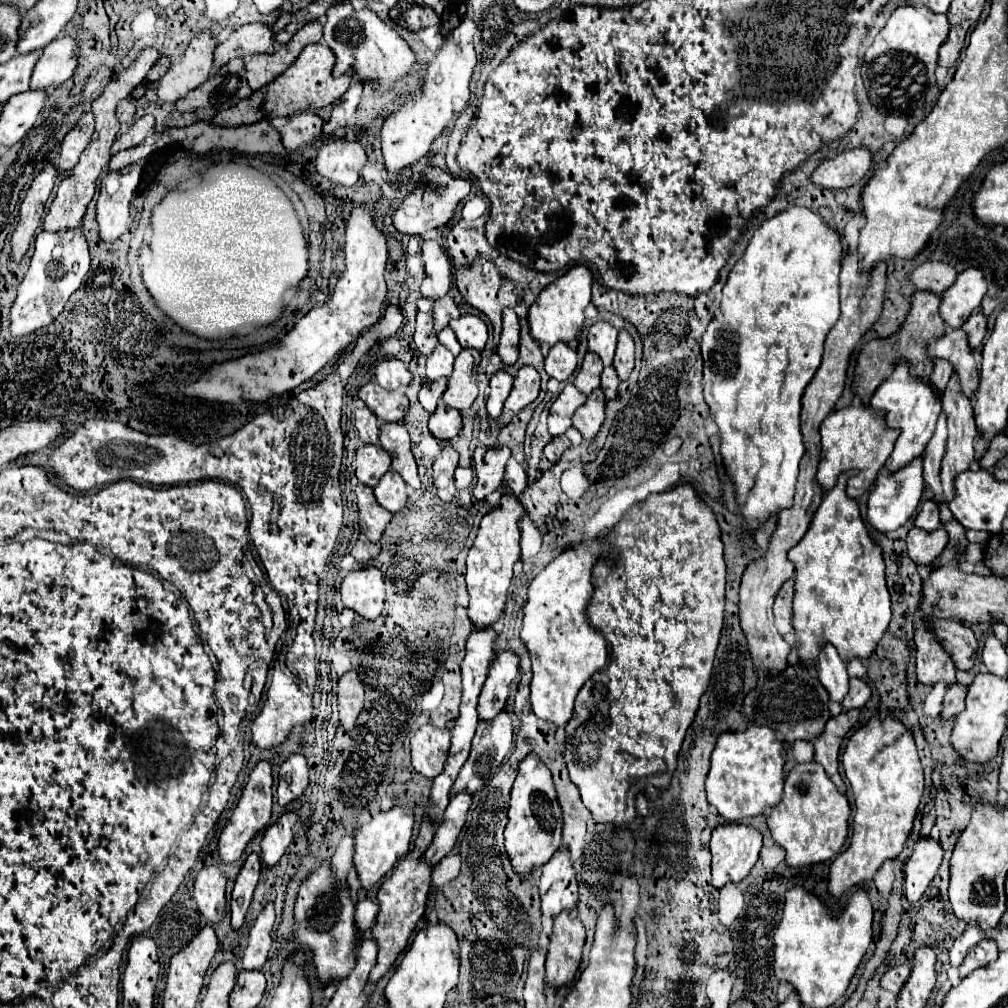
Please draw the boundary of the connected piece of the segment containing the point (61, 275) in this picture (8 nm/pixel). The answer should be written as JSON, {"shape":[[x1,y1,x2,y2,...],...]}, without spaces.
{"shape":[[72,229,66,233,40,233,36,237,36,251,32,255,30,267,18,285,16,299,10,307,10,335,26,337,38,329,48,327,62,313,68,297,82,285,90,267,90,253,82,229]]}

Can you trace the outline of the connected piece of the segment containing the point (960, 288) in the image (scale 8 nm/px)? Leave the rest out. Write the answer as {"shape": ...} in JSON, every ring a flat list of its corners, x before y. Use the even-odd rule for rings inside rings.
{"shape":[[966,269,958,275,954,285,942,293,940,317,952,329,962,327,972,311,980,307,980,301,986,293,986,279,980,269]]}

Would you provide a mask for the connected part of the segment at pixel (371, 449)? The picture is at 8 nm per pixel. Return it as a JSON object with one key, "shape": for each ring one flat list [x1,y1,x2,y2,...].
{"shape":[[362,445,356,451,356,477,360,483,374,487,390,469,390,455,380,445]]}

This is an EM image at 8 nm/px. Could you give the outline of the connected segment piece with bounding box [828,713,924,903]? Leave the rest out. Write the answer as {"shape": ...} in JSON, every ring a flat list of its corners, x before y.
{"shape":[[888,713,886,719,880,719,874,715,864,727,856,729,854,735,848,739,846,749,842,753,842,767,844,775,852,785,854,799,856,799,856,815,852,823,852,839,846,851,842,851,836,861,830,865,828,873,828,893,834,903,838,903,848,889,862,887,870,883,876,875,876,871,882,867,886,859,896,859,904,847,904,841,910,837,912,821,916,817,916,809,924,791,924,777,922,777,922,765,918,759,918,751,912,739,912,731,904,727,902,721,894,719,894,713]]}

